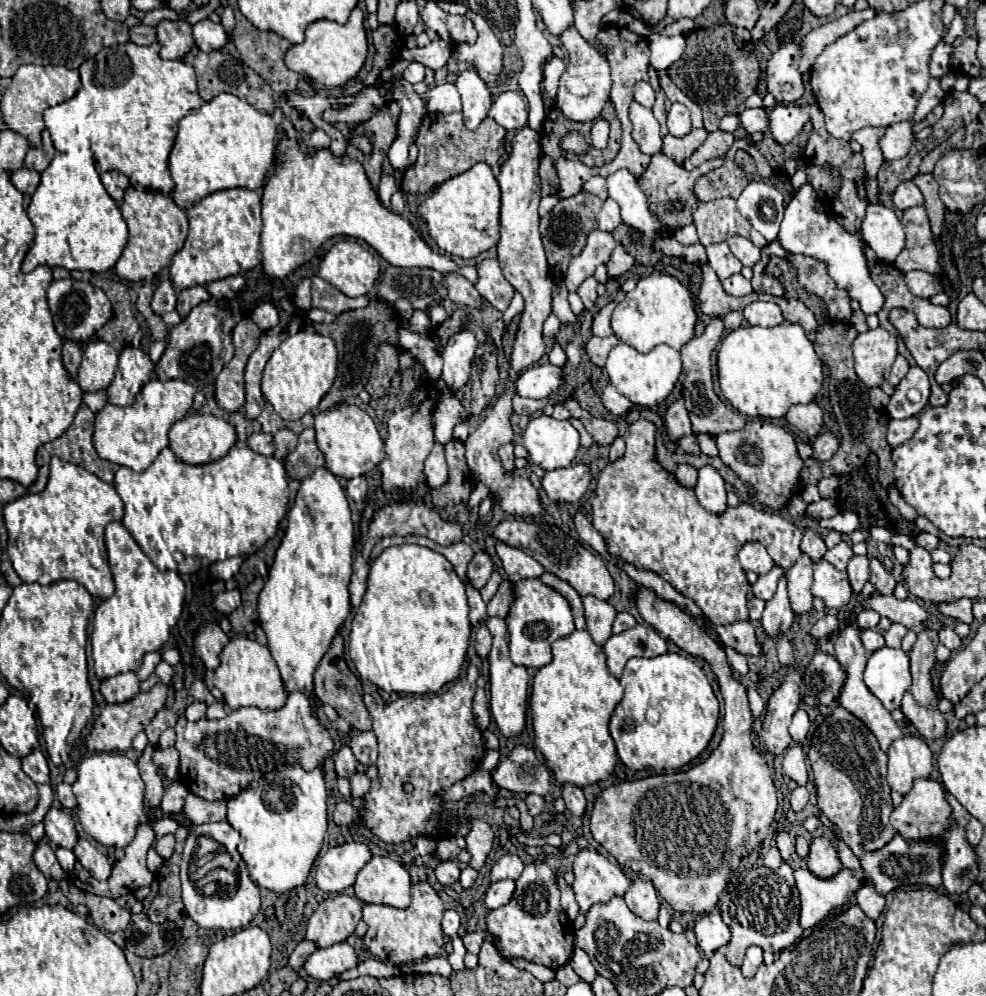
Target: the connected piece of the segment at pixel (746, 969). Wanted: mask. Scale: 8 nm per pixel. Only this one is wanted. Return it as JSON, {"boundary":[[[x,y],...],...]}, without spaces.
{"boundary":[[[750,946],[746,950],[744,962],[742,962],[742,974],[750,978],[752,974],[756,974],[756,970],[758,970],[760,964],[762,964],[762,948],[760,946]]]}

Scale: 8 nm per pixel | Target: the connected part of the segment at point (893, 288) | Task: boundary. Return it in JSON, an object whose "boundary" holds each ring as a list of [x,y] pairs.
{"boundary":[[[878,262],[878,264],[876,264],[876,266],[874,266],[874,270],[872,270],[872,280],[874,280],[874,284],[876,284],[876,286],[878,286],[878,288],[880,288],[880,292],[882,292],[882,294],[884,294],[884,306],[882,306],[882,310],[880,310],[880,312],[878,312],[878,314],[877,314],[880,326],[882,326],[882,328],[888,330],[888,332],[890,332],[890,334],[896,336],[897,341],[898,341],[898,353],[902,354],[902,356],[904,356],[904,358],[906,358],[906,360],[908,360],[908,362],[910,362],[910,366],[914,366],[914,364],[916,364],[916,362],[914,362],[914,358],[912,358],[912,356],[910,356],[910,352],[908,352],[908,350],[902,340],[902,337],[898,333],[895,333],[895,329],[887,329],[887,320],[888,320],[888,316],[890,316],[890,310],[894,310],[894,308],[906,308],[906,310],[910,310],[910,312],[914,312],[914,314],[916,314],[916,316],[918,316],[918,320],[926,320],[926,318],[928,318],[928,320],[940,320],[940,328],[944,328],[944,326],[948,326],[948,324],[950,324],[950,312],[948,312],[948,308],[944,308],[944,306],[934,306],[934,304],[930,304],[930,302],[928,302],[928,300],[924,300],[924,298],[918,298],[918,296],[914,296],[914,294],[912,294],[912,292],[910,292],[910,290],[908,290],[908,286],[906,286],[906,282],[904,282],[904,274],[902,274],[902,272],[900,272],[900,270],[896,270],[896,266],[894,266],[894,264],[888,264],[888,262]]]}

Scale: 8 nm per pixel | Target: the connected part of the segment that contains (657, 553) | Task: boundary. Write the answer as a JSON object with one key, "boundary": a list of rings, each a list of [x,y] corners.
{"boundary":[[[638,420],[628,426],[624,440],[626,440],[626,454],[624,458],[610,462],[598,478],[596,484],[596,498],[592,502],[592,524],[594,528],[606,538],[608,550],[614,556],[620,556],[622,560],[656,572],[660,578],[670,582],[678,592],[688,596],[690,600],[696,602],[696,606],[710,618],[714,624],[726,626],[734,624],[740,620],[748,620],[748,590],[750,582],[746,580],[746,572],[738,563],[738,550],[750,542],[758,540],[762,542],[776,566],[782,566],[784,570],[800,558],[800,538],[802,532],[798,526],[792,522],[784,520],[778,512],[774,516],[772,510],[768,508],[756,508],[750,502],[740,502],[736,508],[728,506],[726,512],[722,514],[712,514],[704,510],[694,494],[694,488],[682,486],[672,472],[668,472],[658,460],[656,460],[656,448],[654,448],[654,438],[656,438],[656,426],[654,422],[648,420]]]}

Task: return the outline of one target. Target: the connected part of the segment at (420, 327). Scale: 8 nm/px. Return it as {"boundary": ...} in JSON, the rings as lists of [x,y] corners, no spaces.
{"boundary":[[[416,310],[408,322],[410,322],[410,332],[414,334],[426,334],[430,330],[430,318],[426,312]]]}

